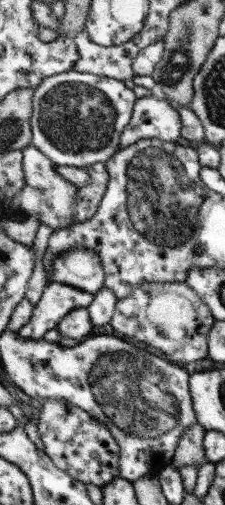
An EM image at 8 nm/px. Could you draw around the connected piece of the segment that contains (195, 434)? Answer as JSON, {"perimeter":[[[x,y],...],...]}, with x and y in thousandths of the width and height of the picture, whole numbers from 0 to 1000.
{"perimeter":[[[871,836],[804,861],[796,875],[782,879],[778,899],[760,911],[782,925],[822,921],[880,925],[916,915],[898,885],[898,867],[911,853]]]}

